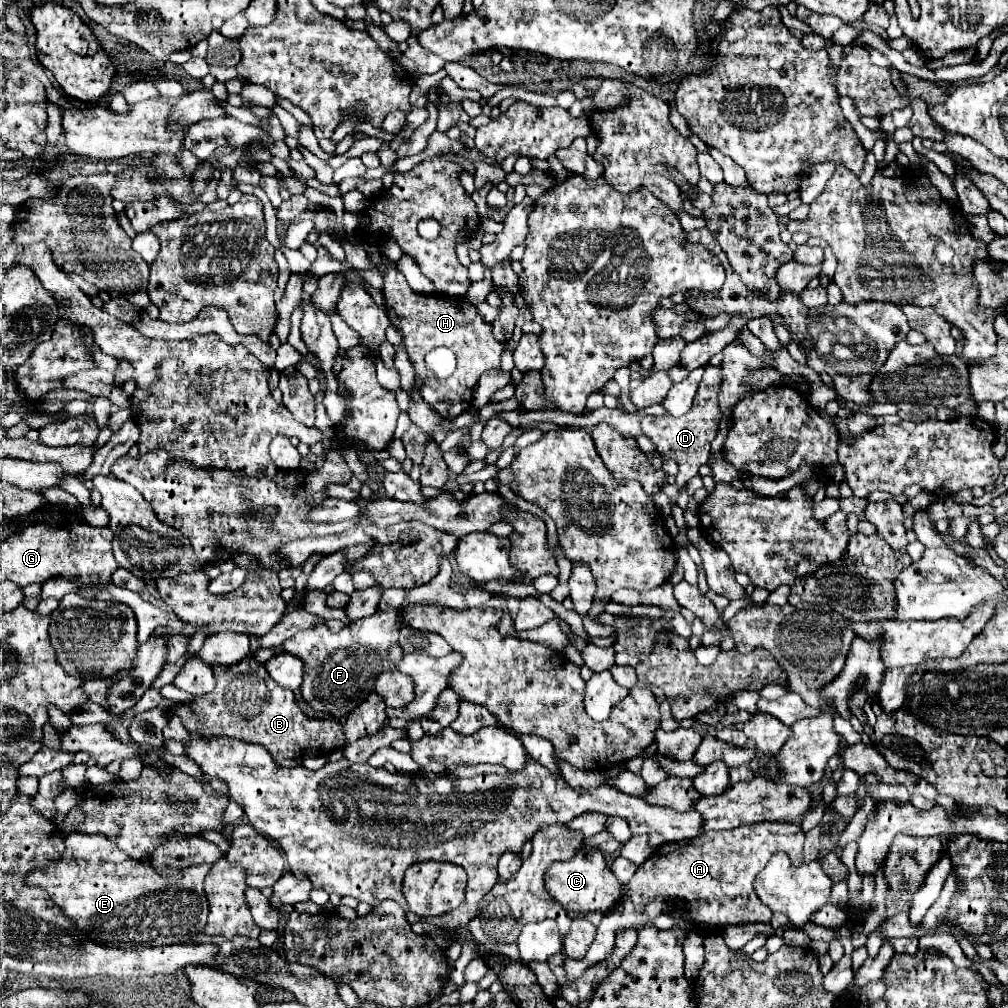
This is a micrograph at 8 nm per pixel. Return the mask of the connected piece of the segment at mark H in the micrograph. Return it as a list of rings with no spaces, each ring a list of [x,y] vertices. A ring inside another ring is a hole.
[[[385,258],[385,270],[383,270],[383,298],[385,308],[389,314],[391,324],[403,334],[403,346],[409,352],[409,358],[417,370],[417,378],[423,378],[421,394],[425,402],[439,412],[441,418],[453,420],[463,410],[471,406],[473,388],[479,380],[479,376],[487,370],[499,368],[503,346],[495,340],[491,332],[491,324],[487,324],[477,308],[463,296],[447,296],[447,294],[419,294],[413,292],[405,280],[405,276],[397,270],[393,262]],[[437,346],[453,348],[457,356],[457,370],[453,376],[445,380],[437,380],[427,368],[425,368],[425,354]]]

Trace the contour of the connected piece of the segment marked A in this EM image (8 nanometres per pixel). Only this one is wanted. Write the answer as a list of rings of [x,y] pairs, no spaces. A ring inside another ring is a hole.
[[[747,824],[747,826],[739,826],[733,830],[717,830],[717,832],[707,832],[707,834],[699,834],[697,838],[691,840],[679,840],[679,842],[671,842],[671,844],[661,844],[655,854],[639,866],[639,870],[635,872],[635,876],[623,886],[623,898],[621,898],[621,906],[617,908],[617,904],[611,908],[611,912],[607,912],[597,928],[597,936],[593,940],[593,944],[589,946],[585,958],[579,960],[565,960],[565,972],[567,976],[571,976],[571,980],[577,980],[579,976],[583,976],[583,970],[605,960],[611,954],[616,935],[621,928],[641,928],[643,924],[649,924],[649,920],[653,920],[657,914],[667,912],[667,904],[663,904],[663,900],[667,900],[667,896],[679,896],[685,898],[691,904],[691,916],[695,916],[695,928],[705,930],[705,932],[715,932],[721,930],[725,926],[731,924],[749,924],[749,922],[769,922],[771,920],[771,910],[757,898],[755,890],[753,890],[753,880],[757,876],[759,870],[765,868],[765,864],[769,862],[769,858],[775,852],[787,852],[791,856],[791,864],[803,864],[803,842],[805,842],[805,834],[799,826],[795,824]]]

